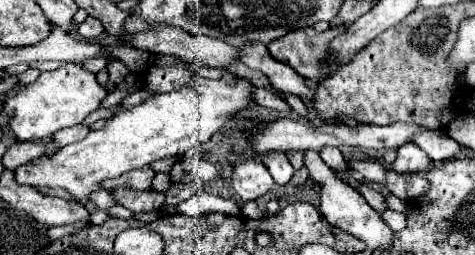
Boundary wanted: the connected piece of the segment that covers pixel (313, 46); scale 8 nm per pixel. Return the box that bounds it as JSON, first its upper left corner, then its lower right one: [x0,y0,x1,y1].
[268,25,346,81]

